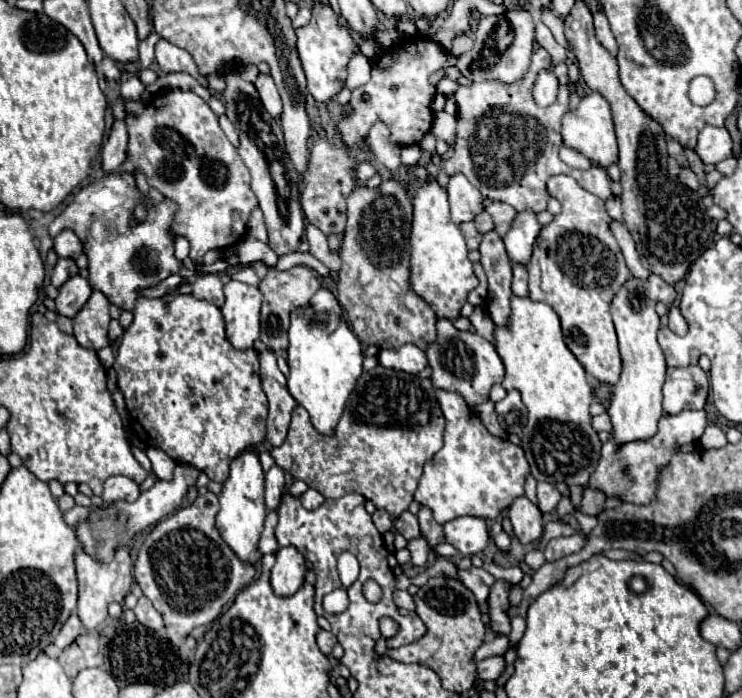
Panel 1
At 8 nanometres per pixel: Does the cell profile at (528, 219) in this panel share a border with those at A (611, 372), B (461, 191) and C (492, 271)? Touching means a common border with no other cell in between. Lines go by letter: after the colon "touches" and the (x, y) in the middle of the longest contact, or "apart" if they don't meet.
A: touches (533, 246)
B: apart
C: touches (506, 251)

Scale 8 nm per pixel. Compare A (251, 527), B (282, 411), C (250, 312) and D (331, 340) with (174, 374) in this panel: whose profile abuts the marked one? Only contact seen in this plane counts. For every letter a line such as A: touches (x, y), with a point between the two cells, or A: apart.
A: touches (231, 462)
B: touches (263, 391)
C: touches (227, 335)
D: apart

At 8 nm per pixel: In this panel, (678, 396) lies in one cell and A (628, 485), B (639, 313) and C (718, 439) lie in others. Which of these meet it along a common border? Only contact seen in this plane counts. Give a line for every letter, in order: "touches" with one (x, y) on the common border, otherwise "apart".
A: touches (685, 409)
B: touches (662, 391)
C: apart

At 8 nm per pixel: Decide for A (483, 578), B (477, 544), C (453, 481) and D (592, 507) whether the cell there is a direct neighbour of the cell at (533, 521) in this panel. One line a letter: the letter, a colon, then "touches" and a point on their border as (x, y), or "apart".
A: apart
B: apart
C: touches (513, 499)
D: apart

